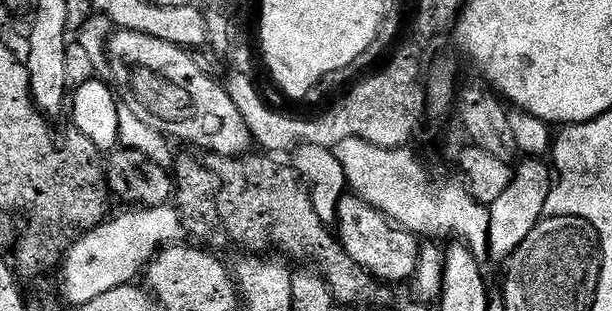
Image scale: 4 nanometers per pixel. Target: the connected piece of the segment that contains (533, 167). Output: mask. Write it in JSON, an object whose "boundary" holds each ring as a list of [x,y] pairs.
{"boundary":[[[538,157],[523,158],[517,164],[507,189],[494,203],[489,204],[488,255],[491,260],[509,260],[510,254],[524,241],[524,237],[528,237],[528,233],[532,233],[532,229],[536,229],[538,222],[546,215],[546,202],[555,180],[552,178],[551,164],[542,162],[546,161]]]}

